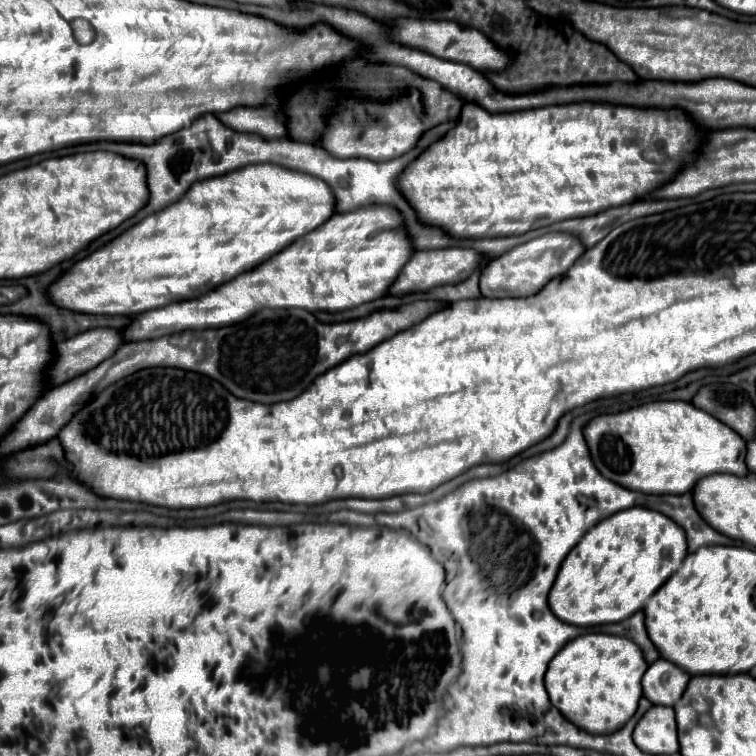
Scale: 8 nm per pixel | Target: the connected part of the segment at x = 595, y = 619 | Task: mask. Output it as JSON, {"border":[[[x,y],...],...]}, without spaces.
{"border":[[[628,508],[598,522],[564,558],[548,604],[556,618],[574,626],[622,622],[678,570],[688,554],[686,534],[668,516],[648,508]]]}

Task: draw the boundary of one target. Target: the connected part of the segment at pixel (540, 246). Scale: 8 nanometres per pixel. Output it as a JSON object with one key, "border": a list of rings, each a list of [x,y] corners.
{"border":[[[552,232],[540,238],[534,238],[526,244],[520,244],[512,248],[510,252],[504,252],[502,256],[494,258],[480,276],[480,292],[486,298],[506,298],[506,296],[532,296],[540,288],[544,288],[554,276],[562,276],[566,268],[578,260],[578,256],[584,252],[580,240],[572,234]]]}

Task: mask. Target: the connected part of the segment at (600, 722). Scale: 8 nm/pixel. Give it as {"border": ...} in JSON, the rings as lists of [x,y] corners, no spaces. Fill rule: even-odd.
{"border":[[[584,634],[552,658],[546,672],[546,690],[550,702],[574,726],[592,734],[610,734],[634,716],[642,698],[640,680],[646,670],[642,650],[632,640],[610,634]]]}

